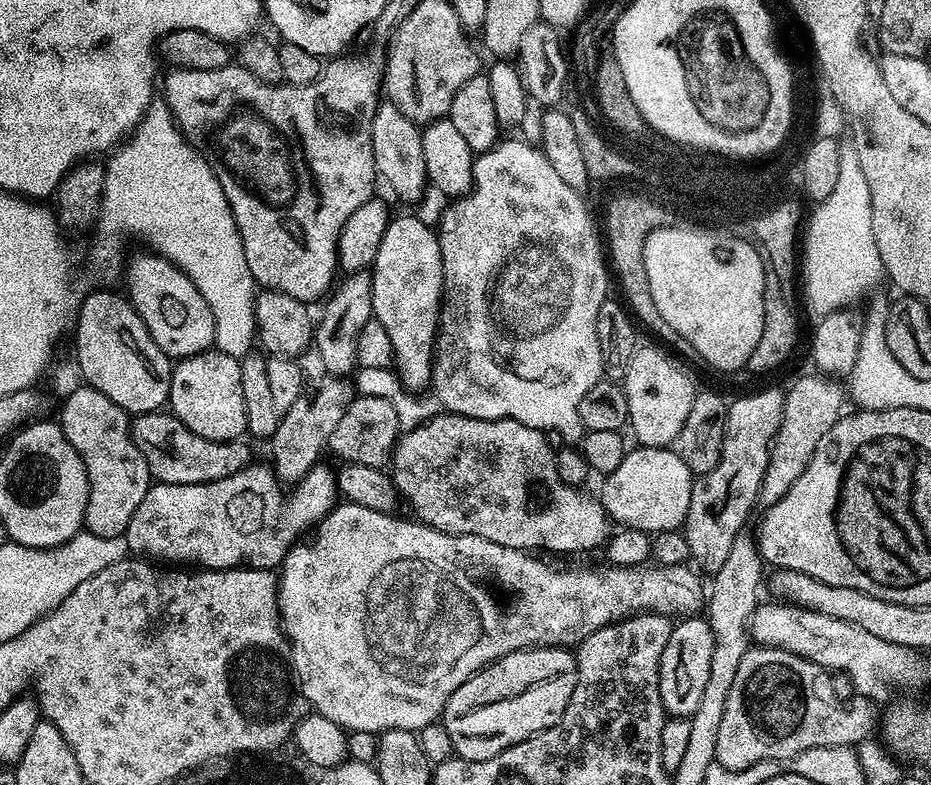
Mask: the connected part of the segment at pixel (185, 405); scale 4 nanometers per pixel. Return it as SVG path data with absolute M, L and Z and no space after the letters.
M215 350L183 357L172 370L168 404L172 415L202 438L241 439L246 432L246 402L242 398L240 360Z

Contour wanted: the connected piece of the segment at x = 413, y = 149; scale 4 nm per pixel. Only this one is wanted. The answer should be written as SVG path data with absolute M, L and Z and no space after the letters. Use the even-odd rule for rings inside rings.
M391 102L376 105L376 116L372 119L372 149L379 179L392 187L398 199L419 202L424 196L424 189L429 187L426 154L422 154L422 132Z

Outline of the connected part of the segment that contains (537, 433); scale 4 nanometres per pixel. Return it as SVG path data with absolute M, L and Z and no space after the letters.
M441 414L433 416L431 420L424 421L409 427L401 435L396 451L393 452L390 461L390 475L393 484L396 485L397 493L406 503L412 507L411 515L422 524L428 524L431 528L437 528L450 534L474 534L478 538L487 538L490 542L498 542L498 546L510 546L511 548L522 548L525 550L536 550L532 548L545 548L548 552L588 552L591 548L607 545L610 535L610 521L604 513L604 507L600 505L595 495L587 496L580 492L579 487L568 484L558 474L556 465L556 453L546 442L544 432L538 428L531 428L517 420L479 420L469 416L457 416L455 414Z

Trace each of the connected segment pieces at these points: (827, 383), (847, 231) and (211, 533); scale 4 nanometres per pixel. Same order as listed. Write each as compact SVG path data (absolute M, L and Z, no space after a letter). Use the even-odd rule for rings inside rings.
M811 375L798 377L792 389L784 392L784 417L772 439L772 453L768 455L766 474L760 487L761 505L776 504L786 495L802 470L806 470L818 442L822 442L822 434L829 432L842 415L840 407L844 404L844 396L846 400L845 389L843 392L835 379Z
M844 146L840 149L840 169L834 194L819 201L813 208L816 209L813 210L809 220L807 217L806 231L802 236L802 288L804 284L804 296L816 314L839 312L852 306L855 300L862 299L880 278L882 280L878 248L871 230L870 189L859 166L858 154L852 146Z
M253 462L247 468L239 468L226 478L201 484L162 484L153 483L146 498L142 498L130 526L126 526L123 538L128 544L129 553L152 562L176 562L189 560L189 565L206 568L266 568L279 569L284 556L309 530L336 507L338 489L336 472L328 469L324 462L317 462L304 479L291 489L284 500L285 489L275 471L267 463Z

